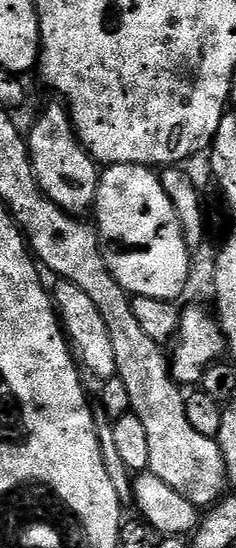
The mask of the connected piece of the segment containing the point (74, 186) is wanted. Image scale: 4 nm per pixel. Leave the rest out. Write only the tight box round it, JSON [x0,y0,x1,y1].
[27,103,101,217]

